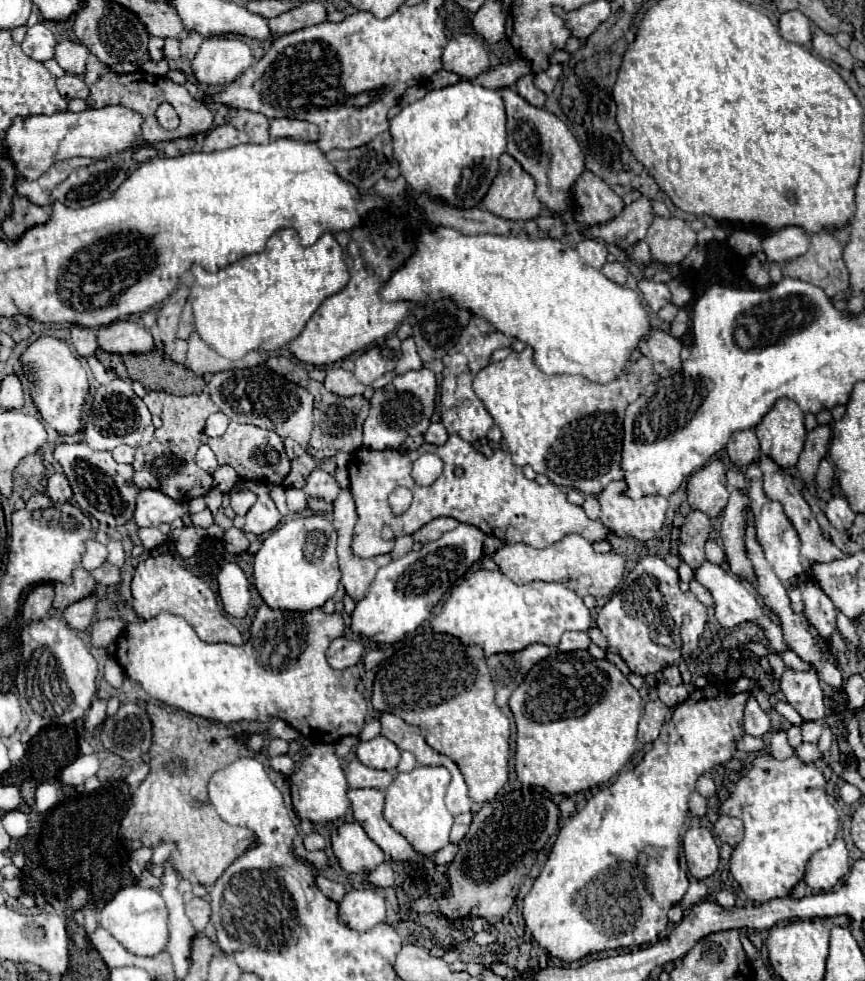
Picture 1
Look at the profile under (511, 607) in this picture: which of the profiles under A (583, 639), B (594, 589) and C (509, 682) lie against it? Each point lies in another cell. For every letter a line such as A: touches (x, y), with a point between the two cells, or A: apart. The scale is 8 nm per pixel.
A: touches (567, 631)
B: touches (537, 580)
C: touches (521, 649)

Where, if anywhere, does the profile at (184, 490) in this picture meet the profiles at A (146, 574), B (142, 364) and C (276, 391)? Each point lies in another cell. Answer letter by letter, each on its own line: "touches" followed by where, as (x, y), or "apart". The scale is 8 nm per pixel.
A: apart
B: touches (186, 394)
C: touches (212, 400)

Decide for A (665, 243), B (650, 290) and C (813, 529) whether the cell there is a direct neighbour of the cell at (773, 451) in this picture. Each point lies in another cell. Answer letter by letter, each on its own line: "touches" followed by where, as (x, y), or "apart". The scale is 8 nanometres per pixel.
A: apart
B: apart
C: touches (775, 463)

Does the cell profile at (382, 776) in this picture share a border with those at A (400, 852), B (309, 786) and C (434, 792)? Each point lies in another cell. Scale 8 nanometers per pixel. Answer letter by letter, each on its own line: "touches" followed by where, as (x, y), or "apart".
A: touches (365, 787)
B: touches (346, 778)
C: touches (390, 781)

